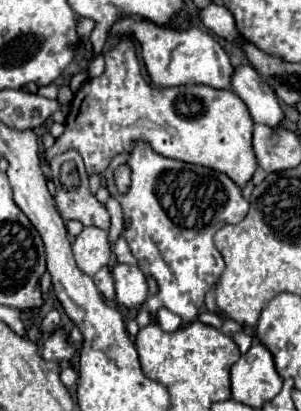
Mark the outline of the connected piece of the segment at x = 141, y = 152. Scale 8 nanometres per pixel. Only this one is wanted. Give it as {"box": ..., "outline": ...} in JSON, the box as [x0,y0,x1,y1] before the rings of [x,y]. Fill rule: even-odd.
{"box":[104,142,248,326],"outline":[[[136,142],[130,154],[118,154],[104,170],[104,178],[110,196],[122,204],[124,220],[128,222],[124,238],[134,258],[138,260],[138,268],[150,274],[158,286],[156,294],[150,294],[150,298],[146,300],[146,310],[152,316],[156,316],[160,308],[166,308],[182,318],[182,326],[190,324],[192,320],[196,320],[198,312],[202,310],[206,292],[218,282],[220,274],[224,272],[224,260],[222,254],[216,250],[212,236],[226,224],[238,224],[248,212],[248,200],[242,196],[242,190],[226,174],[204,166],[194,166],[180,160],[164,158],[156,154],[146,142]],[[120,164],[128,164],[132,168],[132,186],[128,194],[118,194],[114,184],[112,174]]]}

